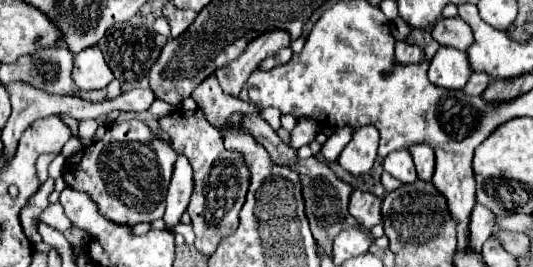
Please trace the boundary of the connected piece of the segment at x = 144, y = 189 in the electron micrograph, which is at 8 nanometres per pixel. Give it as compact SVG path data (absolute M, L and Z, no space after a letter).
M124 120L124 122L114 122L112 126L108 126L102 140L84 146L82 152L68 158L66 168L64 168L64 178L66 178L68 186L72 186L80 192L86 192L94 200L94 204L98 206L98 212L102 212L102 216L106 216L108 220L112 220L116 224L134 226L140 222L152 222L156 218L162 218L164 208L166 208L166 190L172 180L176 158L178 158L178 154L170 148L170 144L166 144L162 138L152 134L152 130L144 122Z

